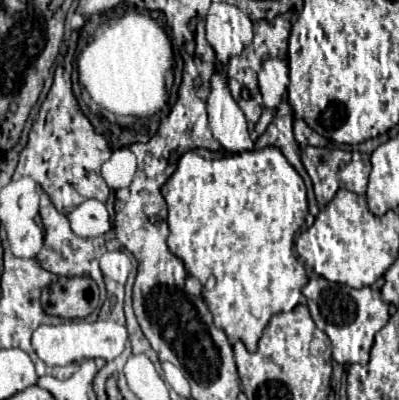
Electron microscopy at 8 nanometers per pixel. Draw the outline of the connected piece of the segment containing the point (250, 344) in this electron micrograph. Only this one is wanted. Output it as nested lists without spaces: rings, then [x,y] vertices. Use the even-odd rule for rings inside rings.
[[[195,148],[195,150],[189,150],[181,156],[179,164],[177,164],[177,170],[173,172],[173,176],[165,182],[165,186],[161,188],[165,200],[167,200],[167,206],[169,206],[169,248],[171,252],[183,260],[185,264],[185,270],[195,276],[203,286],[202,298],[205,300],[205,304],[209,306],[211,314],[213,314],[213,320],[215,320],[215,326],[225,330],[225,334],[231,344],[235,344],[237,341],[243,342],[245,348],[249,352],[255,352],[257,350],[257,342],[265,330],[265,326],[269,324],[271,316],[279,314],[279,312],[289,312],[293,310],[297,304],[305,302],[301,290],[303,286],[309,282],[307,278],[307,272],[303,268],[303,264],[297,260],[295,252],[293,252],[293,240],[295,240],[295,232],[303,226],[305,222],[305,216],[307,216],[307,196],[305,196],[305,184],[303,184],[303,178],[295,172],[295,168],[287,162],[287,158],[281,154],[279,148],[263,148],[263,150],[251,150],[251,152],[241,152],[241,154],[221,154],[221,152],[211,152],[211,150],[205,150],[205,148]]]

